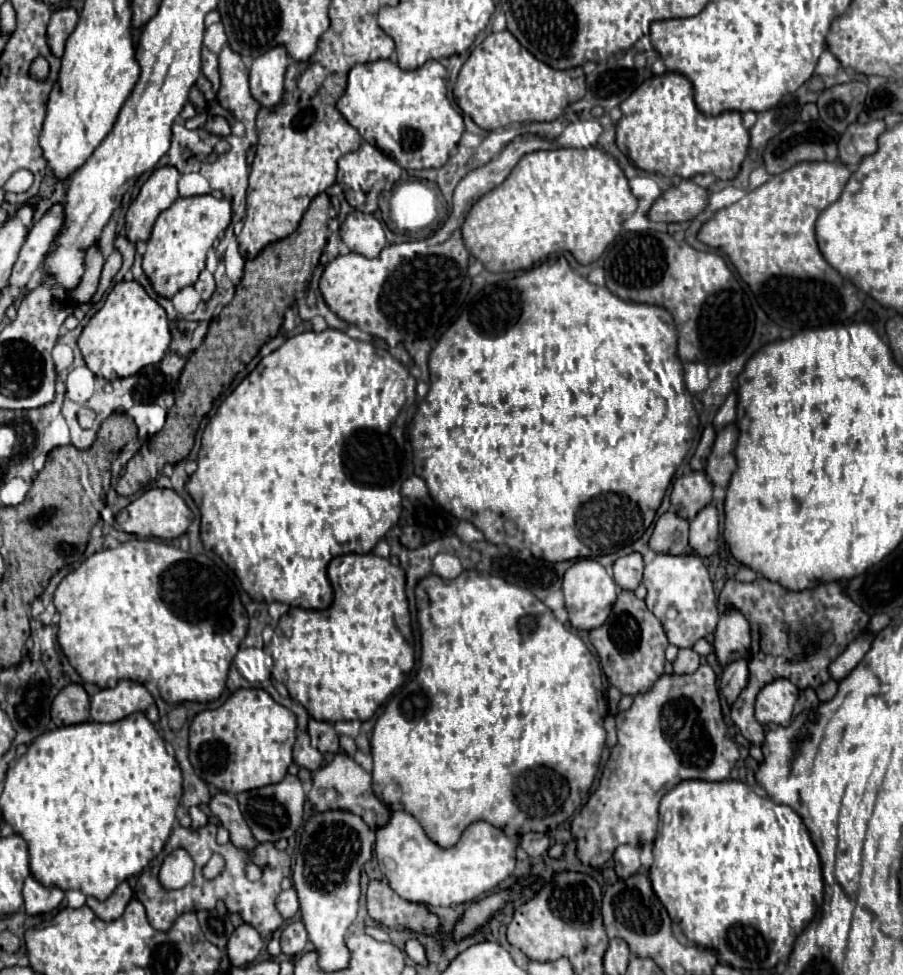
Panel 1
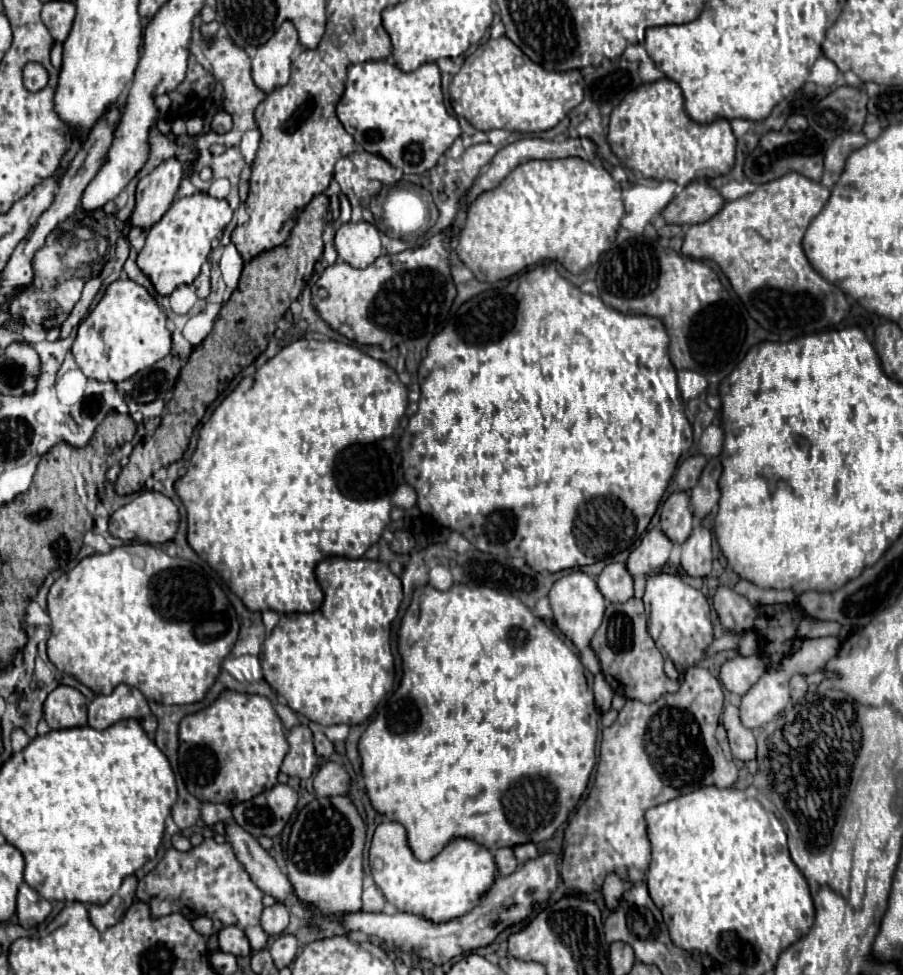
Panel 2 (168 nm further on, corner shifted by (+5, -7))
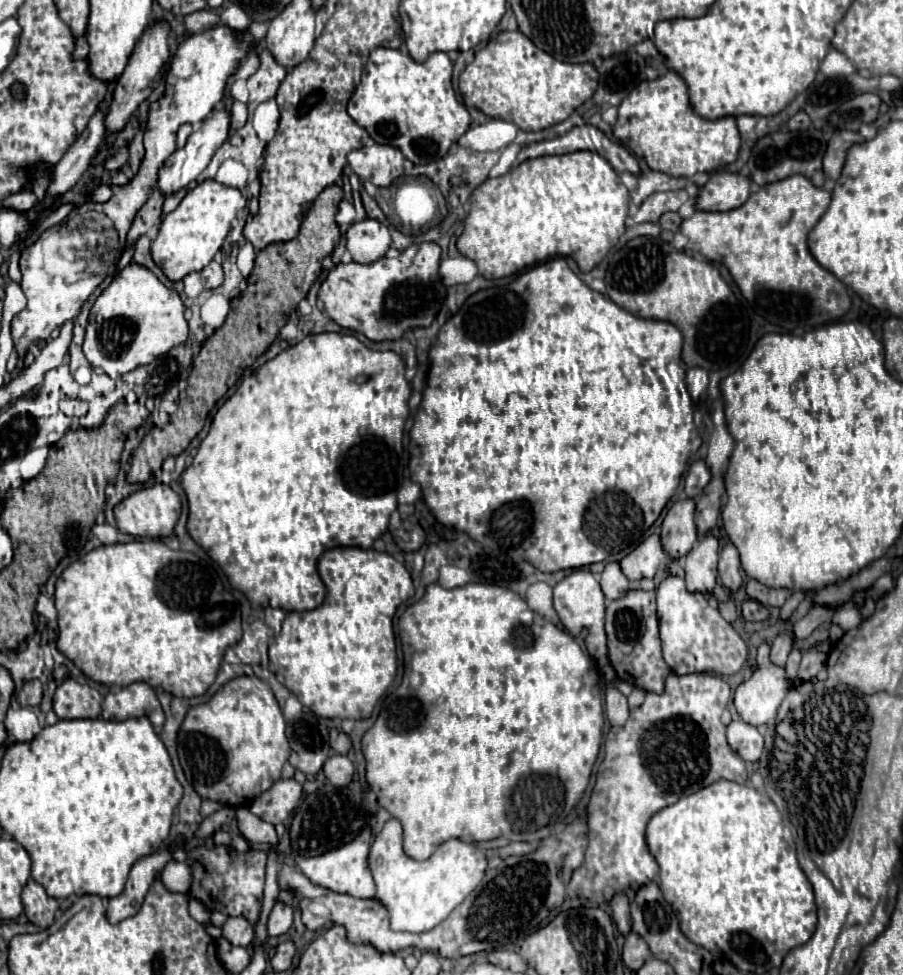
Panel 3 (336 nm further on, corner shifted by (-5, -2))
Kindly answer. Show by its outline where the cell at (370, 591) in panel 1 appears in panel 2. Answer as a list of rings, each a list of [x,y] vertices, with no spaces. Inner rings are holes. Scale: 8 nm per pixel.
[[[326,557],[316,567],[316,579],[324,591],[322,607],[314,613],[290,613],[280,617],[262,646],[263,676],[276,694],[282,695],[296,713],[302,713],[310,721],[324,727],[338,723],[358,725],[375,713],[380,699],[394,685],[396,671],[390,633],[402,601],[402,583],[382,561],[364,557]]]

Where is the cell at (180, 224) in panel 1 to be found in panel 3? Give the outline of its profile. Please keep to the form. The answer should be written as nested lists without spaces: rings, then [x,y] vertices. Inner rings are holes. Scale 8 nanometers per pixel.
[[[204,180],[190,190],[178,208],[164,216],[158,238],[152,242],[152,258],[156,266],[172,280],[182,280],[190,272],[200,272],[210,264],[214,254],[226,240],[232,220],[246,206],[246,198],[238,188],[224,186],[216,180]]]

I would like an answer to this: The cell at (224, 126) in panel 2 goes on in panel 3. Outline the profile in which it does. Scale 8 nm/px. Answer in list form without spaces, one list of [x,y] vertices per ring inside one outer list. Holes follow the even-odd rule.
[[[234,100],[232,108],[230,108],[230,114],[232,114],[232,118],[230,118],[230,126],[232,126],[232,130],[238,130],[238,128],[242,128],[242,126],[246,124],[246,116],[248,116],[248,112],[246,112],[246,104]]]

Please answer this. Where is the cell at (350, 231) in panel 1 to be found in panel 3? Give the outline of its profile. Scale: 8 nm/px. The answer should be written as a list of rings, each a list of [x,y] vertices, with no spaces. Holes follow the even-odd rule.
[[[372,218],[352,224],[346,232],[346,248],[358,264],[372,264],[380,260],[388,252],[390,244],[388,228]]]

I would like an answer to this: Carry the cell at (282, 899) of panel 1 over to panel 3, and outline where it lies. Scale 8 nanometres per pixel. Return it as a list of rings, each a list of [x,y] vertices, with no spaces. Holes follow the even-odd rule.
[[[276,902],[270,912],[270,918],[268,918],[268,936],[276,938],[276,936],[286,934],[292,926],[292,916],[294,916],[294,912],[290,906]]]

